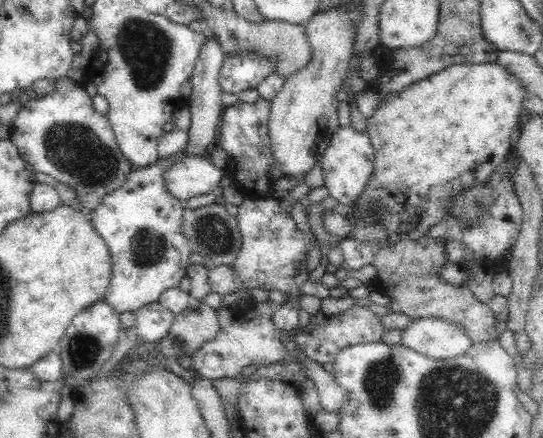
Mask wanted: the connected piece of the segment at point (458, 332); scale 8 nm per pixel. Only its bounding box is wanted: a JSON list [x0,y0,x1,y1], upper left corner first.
[401,317,473,359]

